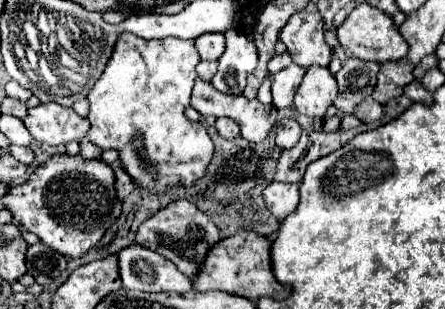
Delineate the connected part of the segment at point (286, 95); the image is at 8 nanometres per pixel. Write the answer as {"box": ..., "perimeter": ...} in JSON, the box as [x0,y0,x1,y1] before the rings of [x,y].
{"box":[273,63,307,109],"perimeter":[[[291,63],[287,69],[273,75],[273,105],[277,109],[285,109],[293,105],[295,91],[301,85],[305,73],[307,73],[305,67]]]}

